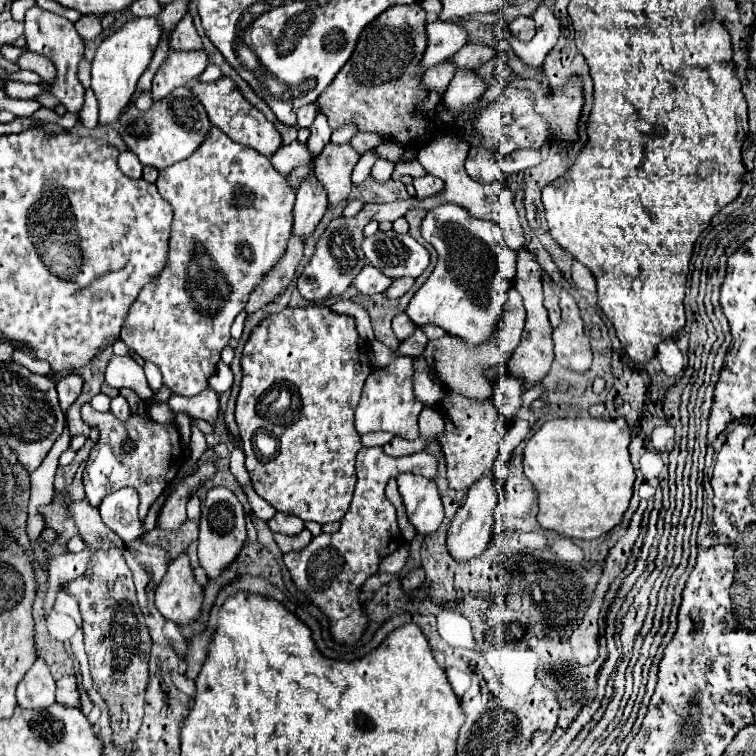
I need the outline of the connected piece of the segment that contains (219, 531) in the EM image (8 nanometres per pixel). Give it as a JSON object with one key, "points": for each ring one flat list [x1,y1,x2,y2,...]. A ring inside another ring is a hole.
{"points":[[215,486,207,492,205,500,201,502,201,522,199,522,199,562,209,578,217,578,223,568,227,568,243,544,247,542,245,530,245,510,237,496,225,488]]}

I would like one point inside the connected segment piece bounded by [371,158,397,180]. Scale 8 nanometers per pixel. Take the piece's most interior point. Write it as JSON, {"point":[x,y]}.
{"point":[382,165]}

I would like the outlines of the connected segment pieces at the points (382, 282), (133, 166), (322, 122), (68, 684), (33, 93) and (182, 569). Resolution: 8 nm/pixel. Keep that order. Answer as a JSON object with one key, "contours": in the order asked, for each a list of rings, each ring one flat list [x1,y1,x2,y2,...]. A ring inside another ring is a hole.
{"contours":[[[363,266,359,276,355,276,353,286,361,294,379,294,391,286,391,278,383,276,375,266]],[[125,150,119,154,119,168,123,174,127,174,129,178,141,178,141,170,143,166,139,164,139,158,131,152,131,150]],[[317,112,315,122,311,124,309,130,311,130,311,136,307,140,307,146,309,146,309,150,311,150,313,158,315,158,331,138,331,128,327,124,327,116,323,116,323,112]],[[63,676,55,684,57,684,57,700,61,704,79,706,79,692,75,684,75,676]],[[9,80,5,84,5,92,11,98,37,98,45,90,43,90,41,84,25,84,25,82,13,82,13,80]],[[187,554,169,562,169,568,155,590,157,610,175,624,189,624,199,618,203,588,195,582]]]}

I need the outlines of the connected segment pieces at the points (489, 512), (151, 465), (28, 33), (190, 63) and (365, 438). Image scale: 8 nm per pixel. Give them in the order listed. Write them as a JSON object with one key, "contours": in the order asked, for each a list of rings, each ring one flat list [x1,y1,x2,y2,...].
{"contours":[[[489,472,489,474,481,476,479,480,475,480,475,484,471,484,463,506,457,510,457,514,449,526,447,546,449,546,451,556,455,556,455,560,463,562,463,560,479,556,483,550,487,550,491,532,493,532,495,506,497,506,497,480,493,478,493,472]],[[83,404,81,416,83,422,93,422,93,426,99,430,99,440,91,448,83,472,83,486,89,504,99,506,103,496,109,492,115,492,123,486,133,486,141,498,139,518,143,520,151,504,185,464,185,452,177,428,173,424,159,424,141,414,131,414,125,422,121,422,113,416,113,412,97,412,91,408,91,404]],[[35,4,25,14,25,38,27,38,27,50,51,58,51,62,57,68,57,78,51,84,51,94,57,96,69,112,79,112,81,106,73,102,83,102,83,96,85,96,85,88,81,86,77,78,77,66,83,58,83,38,79,36,75,26,67,18,57,16,49,10,43,10]],[[169,50,165,62,159,66,155,78,153,78,153,100,161,100,167,94,171,94,175,88,189,84,193,78,199,78,199,74,207,68,207,52,175,52]],[[371,432,371,434,363,434,361,442,363,446,385,446,391,440,391,432]]]}

